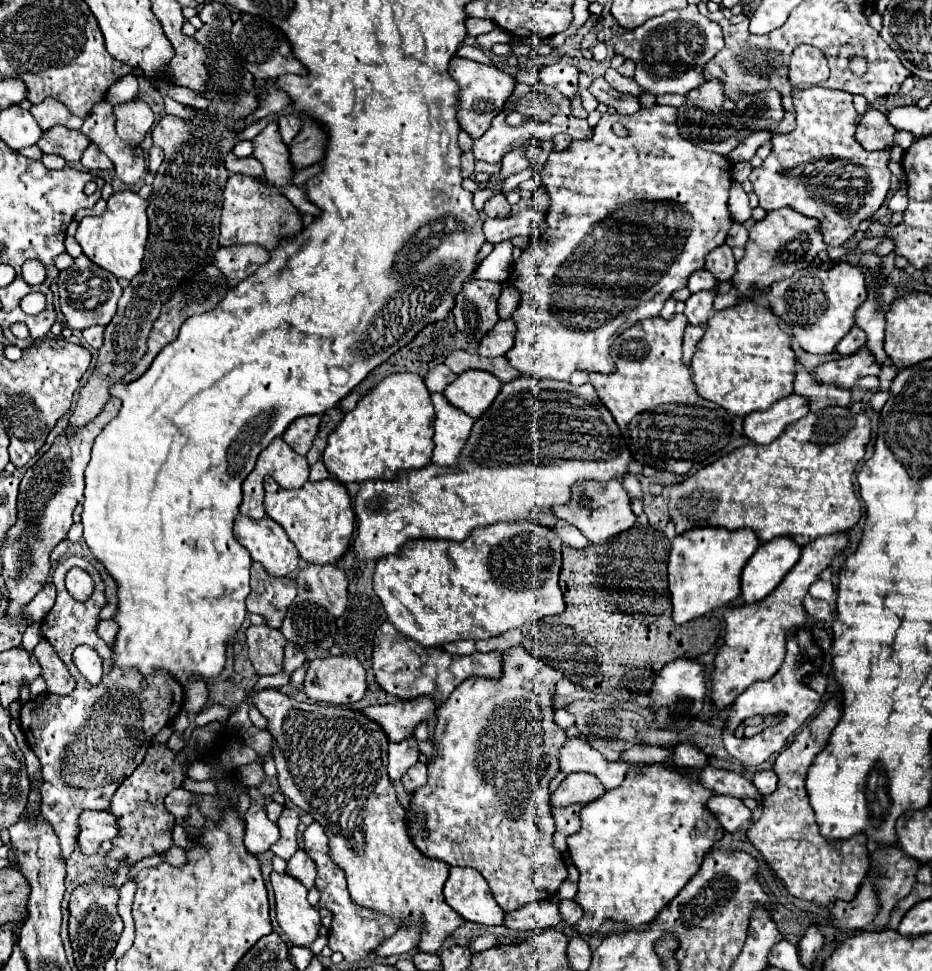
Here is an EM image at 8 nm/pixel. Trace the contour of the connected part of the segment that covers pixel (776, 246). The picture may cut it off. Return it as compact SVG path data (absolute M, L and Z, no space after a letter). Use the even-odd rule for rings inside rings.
M780 208L766 214L764 220L750 228L750 238L746 244L744 258L736 264L736 274L732 276L732 286L738 290L738 298L752 298L752 294L768 294L774 282L790 278L796 270L808 268L810 262L826 250L826 244L816 230L818 222L802 216L792 208Z

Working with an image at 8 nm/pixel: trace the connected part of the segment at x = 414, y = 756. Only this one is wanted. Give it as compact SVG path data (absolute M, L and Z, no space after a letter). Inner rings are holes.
M406 738L398 744L388 746L388 776L400 780L400 776L418 762L418 746L414 738Z

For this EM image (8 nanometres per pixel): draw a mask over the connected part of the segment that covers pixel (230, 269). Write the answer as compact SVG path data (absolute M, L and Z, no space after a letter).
M244 244L244 246L220 248L214 254L212 264L216 268L220 268L224 278L228 280L228 286L234 288L244 278L252 276L268 260L270 260L270 254L264 248L260 248L256 244Z

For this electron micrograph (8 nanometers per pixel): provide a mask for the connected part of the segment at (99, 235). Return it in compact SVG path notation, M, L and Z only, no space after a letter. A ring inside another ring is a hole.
M124 190L110 196L104 214L100 216L86 216L78 224L76 240L82 246L82 252L94 260L100 268L106 268L116 278L132 280L142 270L142 258L148 240L148 216L146 216L148 202L140 198L136 192Z

